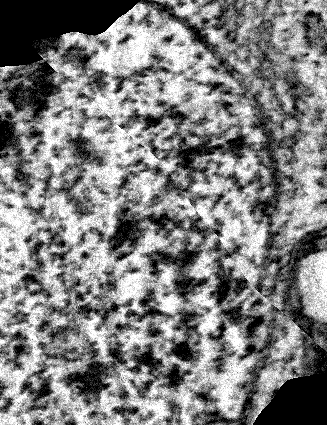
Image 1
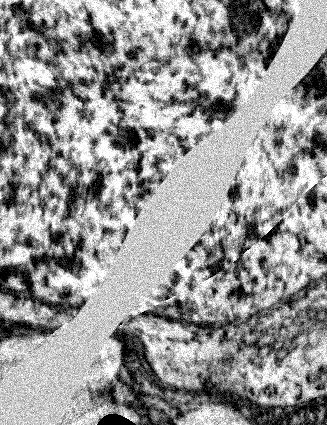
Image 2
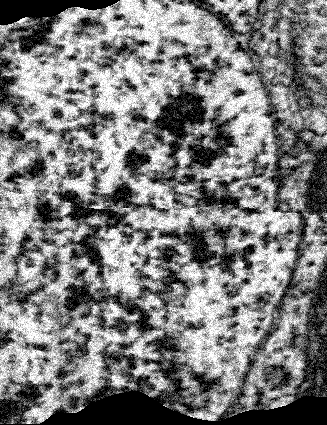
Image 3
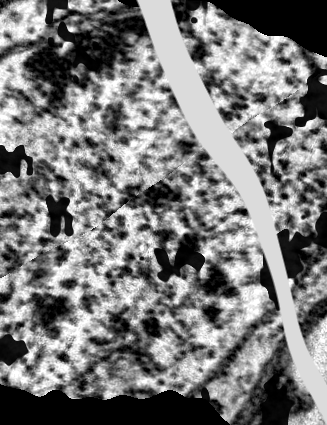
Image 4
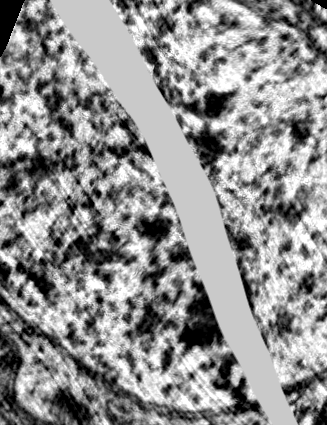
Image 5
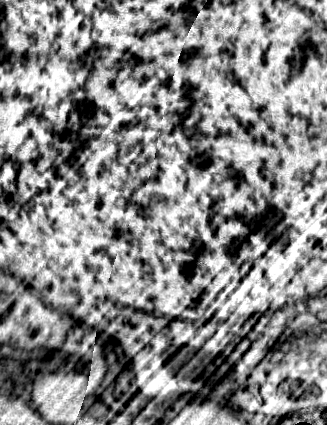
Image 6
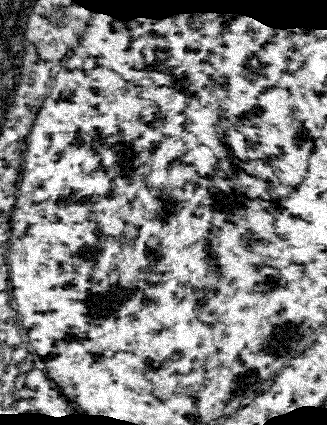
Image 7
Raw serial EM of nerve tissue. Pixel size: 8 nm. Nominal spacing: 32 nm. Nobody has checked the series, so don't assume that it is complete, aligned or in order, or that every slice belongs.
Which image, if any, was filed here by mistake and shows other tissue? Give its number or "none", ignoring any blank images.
none

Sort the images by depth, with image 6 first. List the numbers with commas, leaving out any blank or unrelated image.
6, 3, 7, 5, 2, 1, 4

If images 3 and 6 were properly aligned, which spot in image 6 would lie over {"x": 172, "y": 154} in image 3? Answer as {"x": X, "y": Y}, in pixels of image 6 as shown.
{"x": 237, "y": 217}

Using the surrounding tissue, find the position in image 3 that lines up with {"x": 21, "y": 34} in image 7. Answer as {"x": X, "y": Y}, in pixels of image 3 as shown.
{"x": 310, "y": 354}

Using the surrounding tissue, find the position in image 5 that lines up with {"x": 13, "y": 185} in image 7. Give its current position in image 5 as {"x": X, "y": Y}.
{"x": 60, "y": 351}

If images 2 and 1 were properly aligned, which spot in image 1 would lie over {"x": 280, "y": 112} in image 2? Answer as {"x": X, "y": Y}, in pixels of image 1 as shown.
{"x": 68, "y": 116}

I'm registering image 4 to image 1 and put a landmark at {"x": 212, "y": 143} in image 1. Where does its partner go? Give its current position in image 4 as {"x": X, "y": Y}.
{"x": 290, "y": 177}

